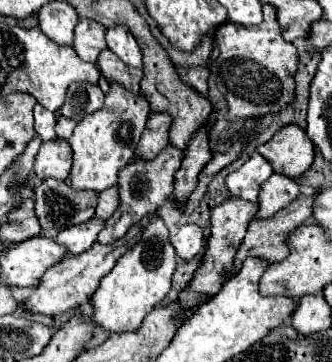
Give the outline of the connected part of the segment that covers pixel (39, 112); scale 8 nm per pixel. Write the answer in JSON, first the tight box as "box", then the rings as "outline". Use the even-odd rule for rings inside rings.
{"box":[33,103,57,141],"outline":[[[37,103],[33,109],[35,131],[43,141],[57,139],[55,132],[55,115]]]}

